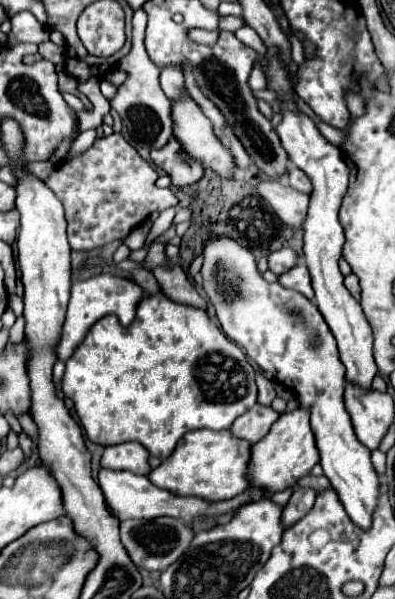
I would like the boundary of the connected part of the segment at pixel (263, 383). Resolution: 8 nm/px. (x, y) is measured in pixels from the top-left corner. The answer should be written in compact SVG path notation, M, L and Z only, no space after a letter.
M258 372L256 384L258 384L258 402L260 402L260 404L270 404L270 402L274 400L274 396L276 396L276 392L274 392L274 382L268 380L264 374Z

